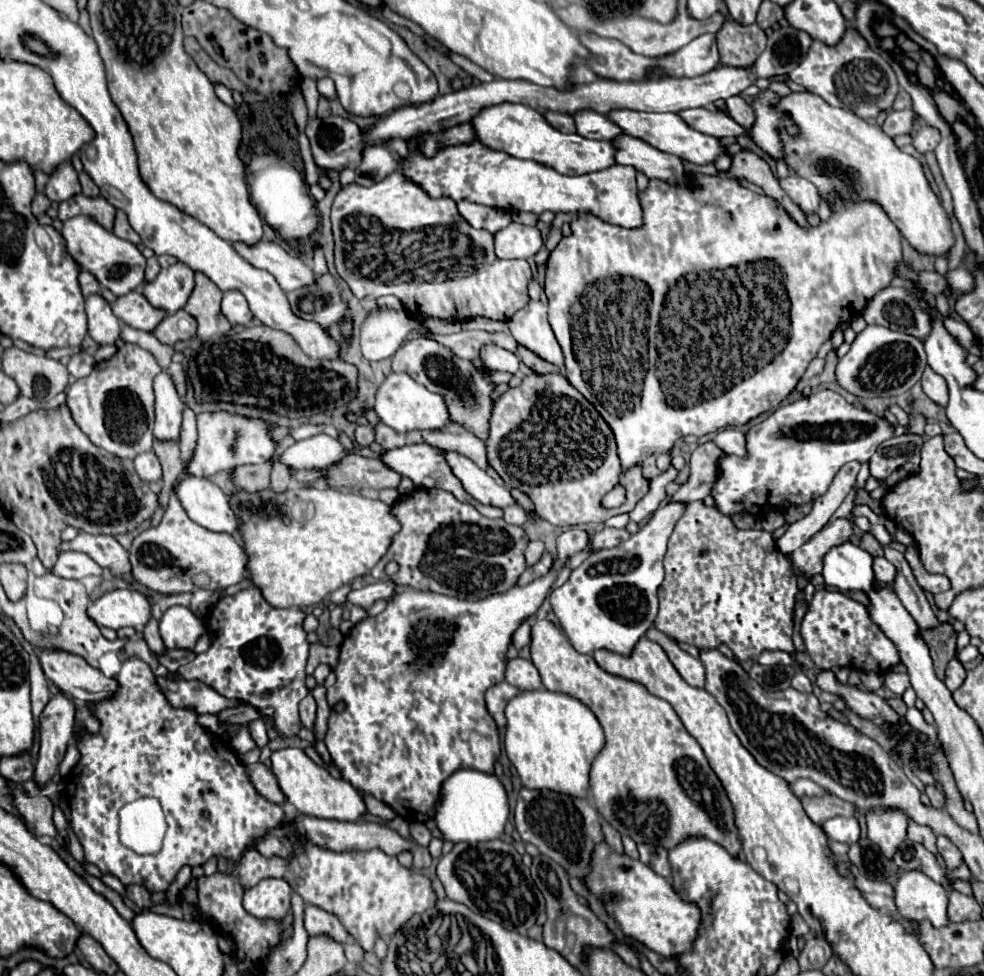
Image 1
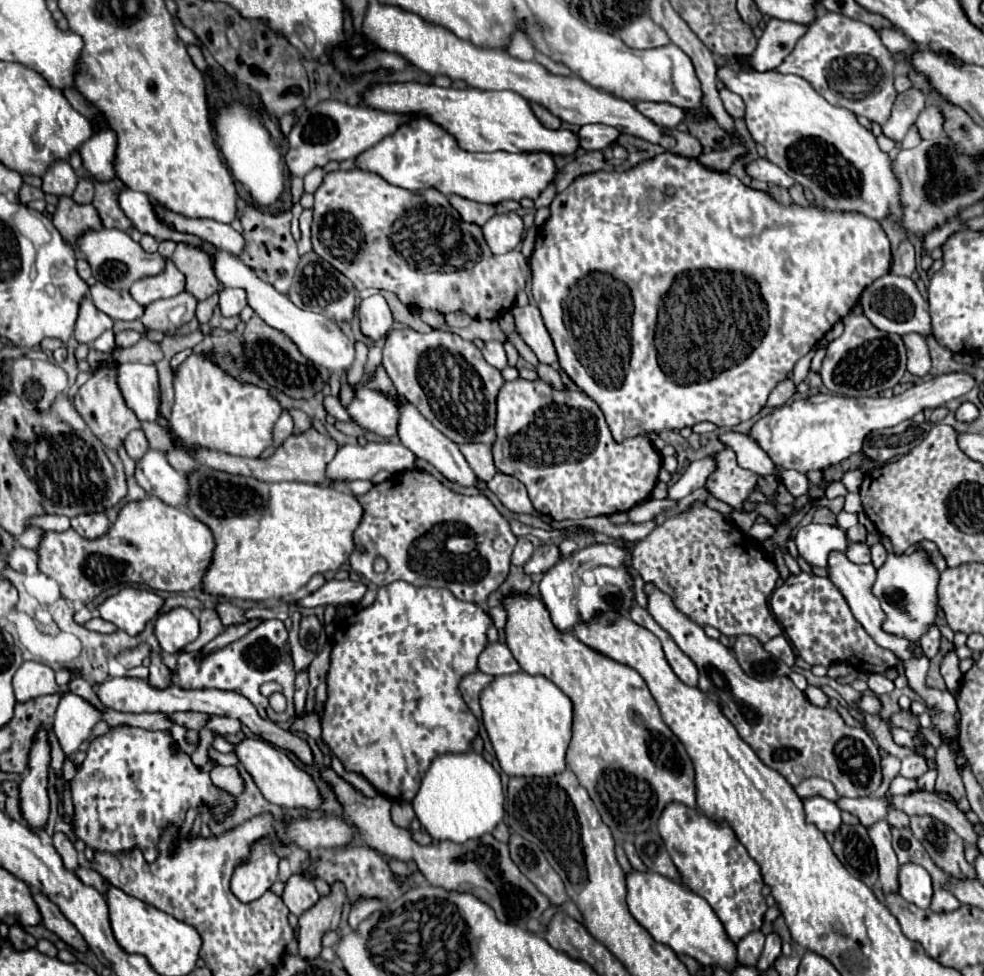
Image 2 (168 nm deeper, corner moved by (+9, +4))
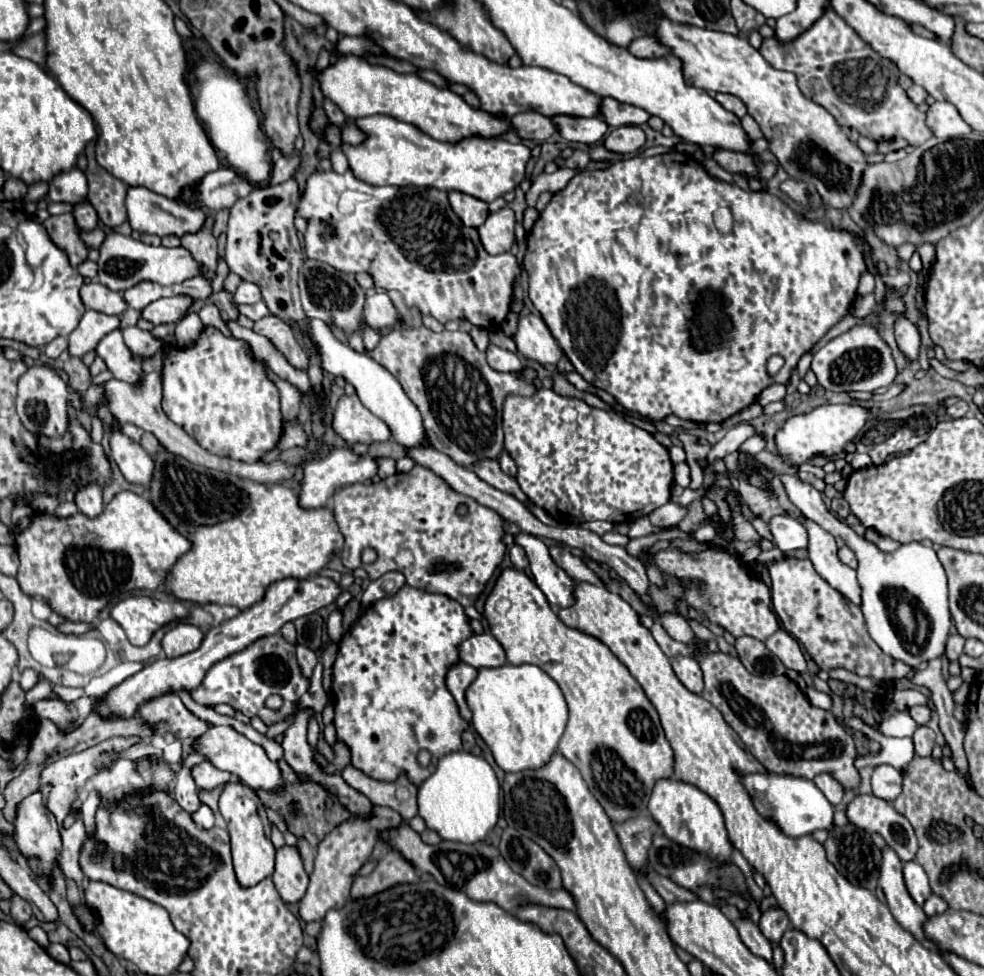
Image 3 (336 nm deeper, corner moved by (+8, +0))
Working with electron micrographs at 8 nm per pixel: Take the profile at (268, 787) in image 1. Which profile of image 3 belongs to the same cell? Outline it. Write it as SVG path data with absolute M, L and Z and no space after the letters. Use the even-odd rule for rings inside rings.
M202 761L192 767L192 779L194 779L196 787L212 789L216 785L224 785L226 781L230 781L230 773L212 767L208 761Z

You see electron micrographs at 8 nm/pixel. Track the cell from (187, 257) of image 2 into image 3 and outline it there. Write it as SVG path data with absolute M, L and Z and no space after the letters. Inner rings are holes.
M208 215L204 221L204 227L198 233L182 235L182 247L186 247L196 261L204 265L202 275L214 279L216 275L216 261L218 261L218 249L216 249L216 237L212 235L214 217Z

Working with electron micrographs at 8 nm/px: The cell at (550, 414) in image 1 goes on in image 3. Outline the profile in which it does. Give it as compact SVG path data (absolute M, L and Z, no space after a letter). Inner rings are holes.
M538 389L534 397L510 395L504 401L504 447L518 465L516 481L534 505L542 507L558 523L584 523L584 521L610 521L632 523L638 517L650 515L672 497L674 465L668 449L660 445L652 433L628 423L612 411L602 411L586 405L580 399L562 397L552 389ZM564 407L574 407L578 419L564 423L560 413Z

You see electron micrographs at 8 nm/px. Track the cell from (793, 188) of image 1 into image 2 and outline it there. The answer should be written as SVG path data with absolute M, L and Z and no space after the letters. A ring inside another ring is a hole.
M757 159L753 163L747 165L747 173L753 177L753 179L759 179L759 181L765 181L765 183L773 183L773 185L779 185L783 189L791 189L795 185L795 179L791 179L781 167L775 167L771 161L767 159Z

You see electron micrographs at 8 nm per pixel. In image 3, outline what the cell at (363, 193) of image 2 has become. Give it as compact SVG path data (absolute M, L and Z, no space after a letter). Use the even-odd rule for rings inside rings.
M350 169L342 175L336 171L316 171L306 179L306 187L296 211L308 221L308 229L304 233L308 259L324 261L338 271L352 275L370 273L376 287L400 291L408 307L418 307L422 315L432 315L440 323L468 319L472 325L486 331L498 331L504 323L510 311L514 277L518 277L522 271L520 261L512 253L488 255L478 239L476 229L464 225L462 231L462 221L452 211L446 191L434 187L372 187L356 179ZM350 189L366 193L368 201L364 201L364 207L356 207L352 213L340 213L338 199Z

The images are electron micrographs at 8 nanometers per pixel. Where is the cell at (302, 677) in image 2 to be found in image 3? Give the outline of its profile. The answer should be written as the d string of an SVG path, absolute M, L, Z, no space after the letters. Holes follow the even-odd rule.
M296 645L296 657L298 657L298 663L300 663L302 673L304 673L306 677L310 677L310 675L312 675L312 669L314 669L314 665L316 665L316 661L318 661L316 653L314 653L312 649L304 647L304 645Z

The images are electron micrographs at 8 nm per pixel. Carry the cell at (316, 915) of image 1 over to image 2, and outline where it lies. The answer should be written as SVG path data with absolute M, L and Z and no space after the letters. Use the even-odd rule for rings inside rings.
M291 875L283 891L283 903L289 907L289 911L299 917L303 915L303 911L311 909L317 901L319 901L319 893L315 885L301 875Z

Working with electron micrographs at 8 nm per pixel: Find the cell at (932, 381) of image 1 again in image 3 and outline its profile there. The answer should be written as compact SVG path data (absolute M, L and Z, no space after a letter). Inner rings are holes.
M898 317L894 323L894 335L898 341L900 351L906 355L906 359L916 359L920 353L920 333L916 325L908 317Z

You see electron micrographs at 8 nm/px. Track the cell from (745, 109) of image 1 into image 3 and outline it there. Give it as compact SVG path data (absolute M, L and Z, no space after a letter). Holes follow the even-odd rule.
M716 93L714 99L728 111L732 111L736 117L744 117L746 115L746 105L736 97L736 95L728 95L728 93Z

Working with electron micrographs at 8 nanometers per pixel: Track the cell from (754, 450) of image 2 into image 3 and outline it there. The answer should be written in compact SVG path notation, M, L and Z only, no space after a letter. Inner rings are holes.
M782 475L782 483L788 491L790 501L812 521L816 521L824 531L830 535L838 535L844 539L844 543L854 551L858 559L858 583L862 587L862 613L866 619L868 635L872 641L892 659L898 659L902 663L908 663L910 667L918 667L920 663L928 663L930 659L942 657L948 641L948 631L952 625L950 611L948 611L948 583L942 563L936 557L936 551L932 547L924 547L922 543L908 543L892 553L880 551L874 543L868 539L856 535L842 519L834 517L824 501L822 495L808 483L802 483L794 475ZM900 601L908 601L912 605L914 617L916 617L916 631L914 631L914 653L906 647L906 639L902 637L896 621L896 605Z

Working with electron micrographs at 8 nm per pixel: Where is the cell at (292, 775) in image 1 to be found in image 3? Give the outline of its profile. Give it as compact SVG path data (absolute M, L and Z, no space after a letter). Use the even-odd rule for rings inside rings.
M210 725L208 731L204 731L204 735L196 737L194 743L192 743L194 751L204 755L206 761L210 761L216 769L220 771L228 771L232 775L238 775L246 785L250 785L252 789L266 789L266 791L276 791L284 785L282 781L282 775L280 775L280 769L276 763L272 763L268 757L266 757L266 751L252 743L250 739L246 739L242 733L238 733L234 727L230 725Z

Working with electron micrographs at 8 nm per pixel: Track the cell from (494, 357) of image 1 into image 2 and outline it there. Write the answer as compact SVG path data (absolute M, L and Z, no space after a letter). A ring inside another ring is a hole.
M487 341L485 347L481 349L485 361L497 369L505 369L507 367L507 355L505 355L505 349L503 349L503 343L501 341Z

